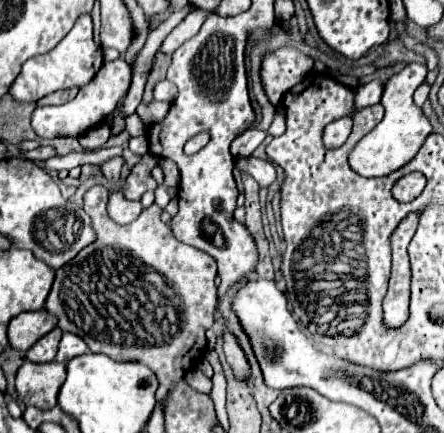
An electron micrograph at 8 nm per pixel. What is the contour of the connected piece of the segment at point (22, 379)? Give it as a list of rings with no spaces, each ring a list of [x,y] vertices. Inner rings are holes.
[[[24,362],[16,374],[18,398],[26,406],[36,406],[42,410],[54,408],[58,402],[58,388],[66,380],[66,364],[60,362]]]

